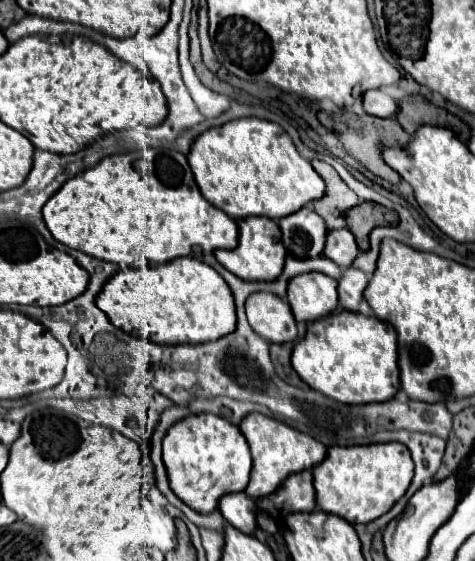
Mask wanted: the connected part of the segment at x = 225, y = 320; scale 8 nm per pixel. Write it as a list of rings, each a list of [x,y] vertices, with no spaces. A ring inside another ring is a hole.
[[[141,258],[137,266],[119,266],[117,274],[105,284],[105,288],[97,296],[97,306],[109,316],[109,320],[117,328],[125,332],[137,332],[141,338],[159,344],[211,342],[235,330],[237,324],[235,300],[231,296],[227,282],[211,266],[195,258],[175,258],[163,266],[157,266],[155,262],[149,262],[153,266],[144,265],[144,260],[145,258]]]

